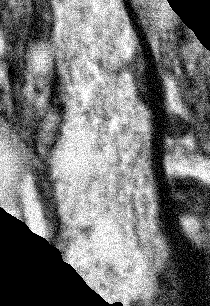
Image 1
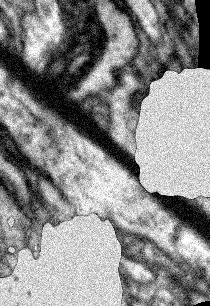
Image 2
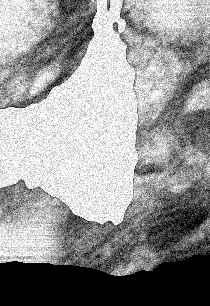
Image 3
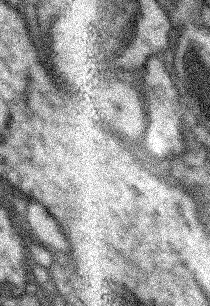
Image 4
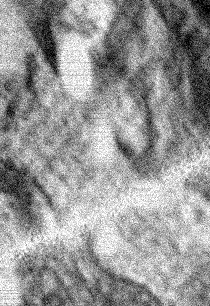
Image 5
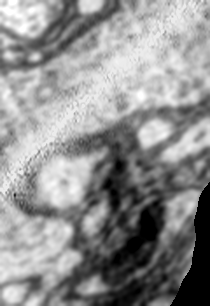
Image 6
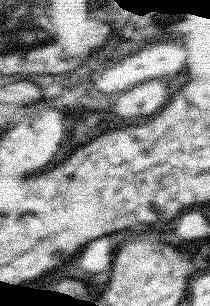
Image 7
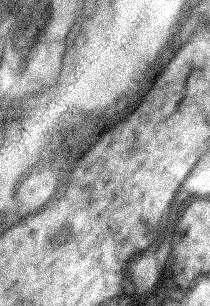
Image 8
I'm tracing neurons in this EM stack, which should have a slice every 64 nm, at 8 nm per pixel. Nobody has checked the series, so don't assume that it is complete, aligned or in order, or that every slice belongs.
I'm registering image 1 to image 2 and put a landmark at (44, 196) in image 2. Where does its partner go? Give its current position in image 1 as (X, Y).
(39, 133)

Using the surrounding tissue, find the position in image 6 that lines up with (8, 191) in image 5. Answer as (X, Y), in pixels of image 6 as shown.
(24, 37)

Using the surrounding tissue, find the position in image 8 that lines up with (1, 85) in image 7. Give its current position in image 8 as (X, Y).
(81, 27)

